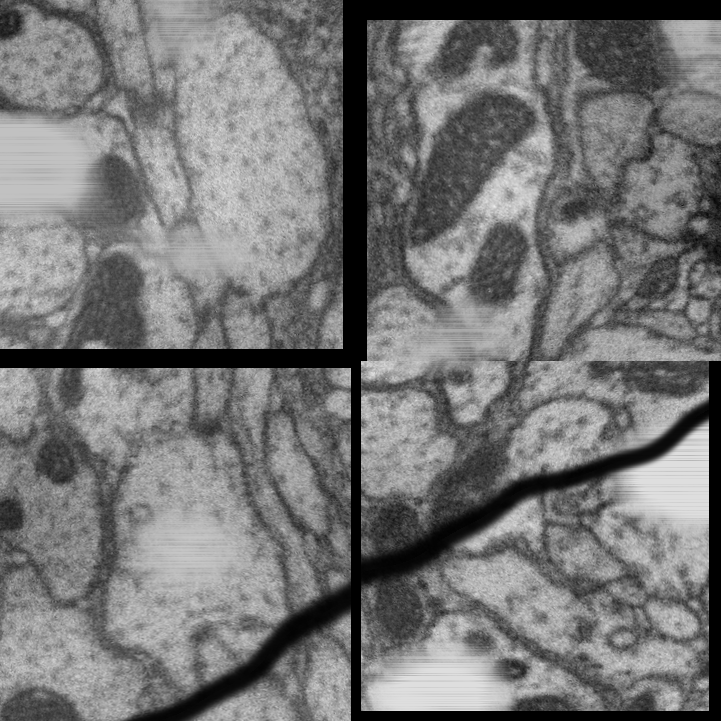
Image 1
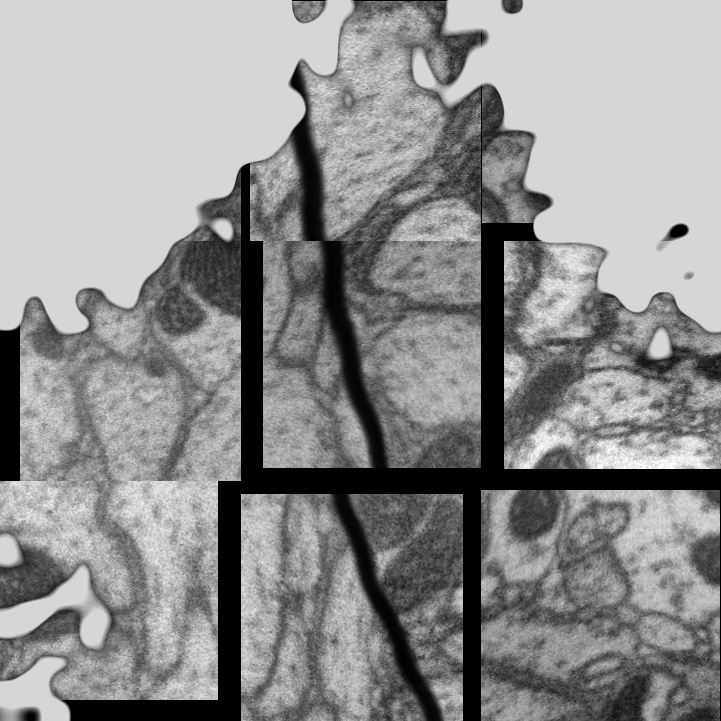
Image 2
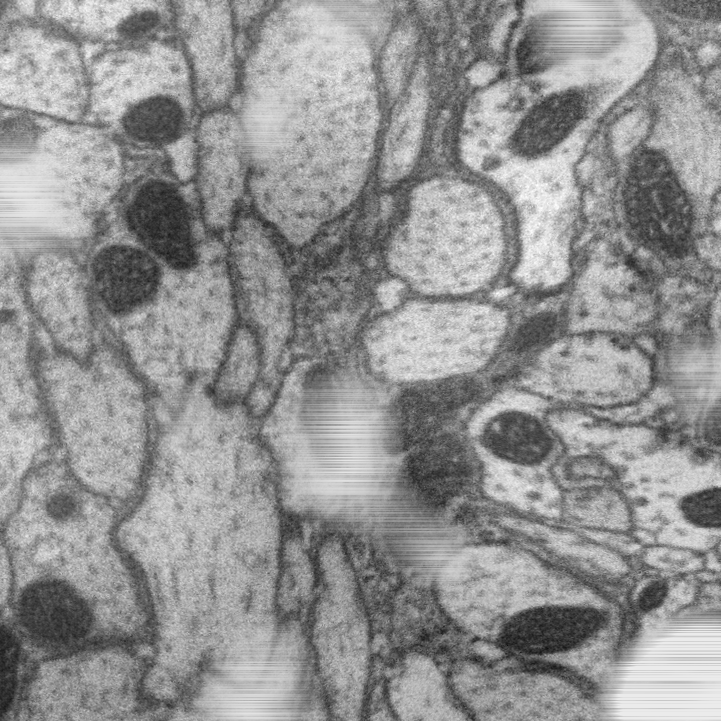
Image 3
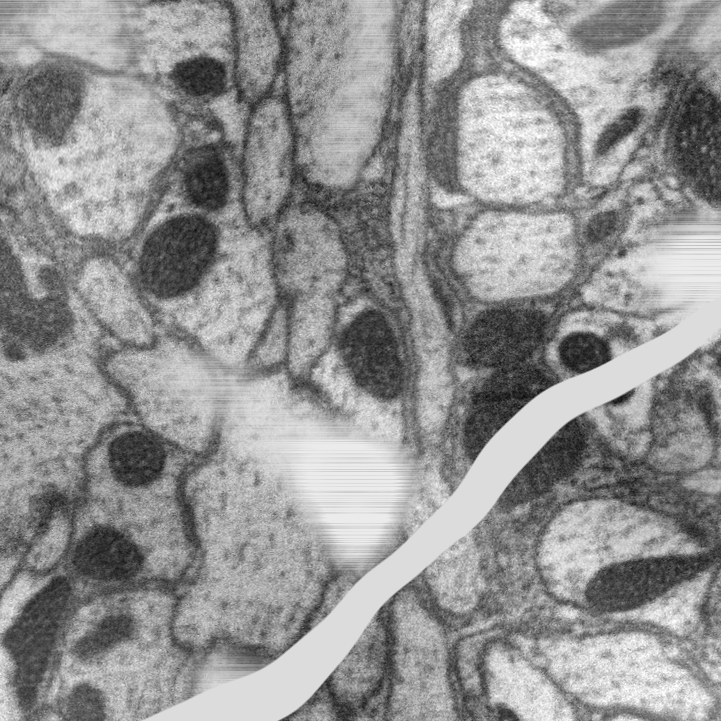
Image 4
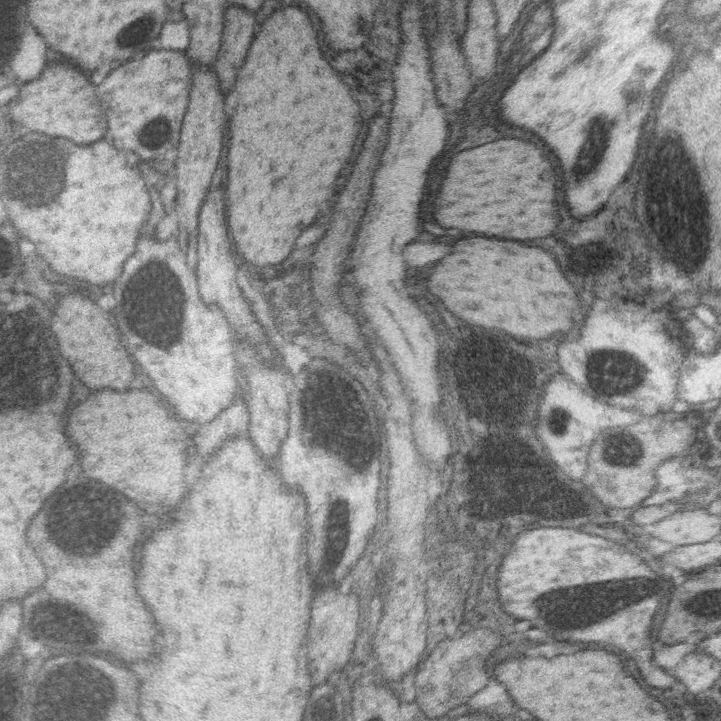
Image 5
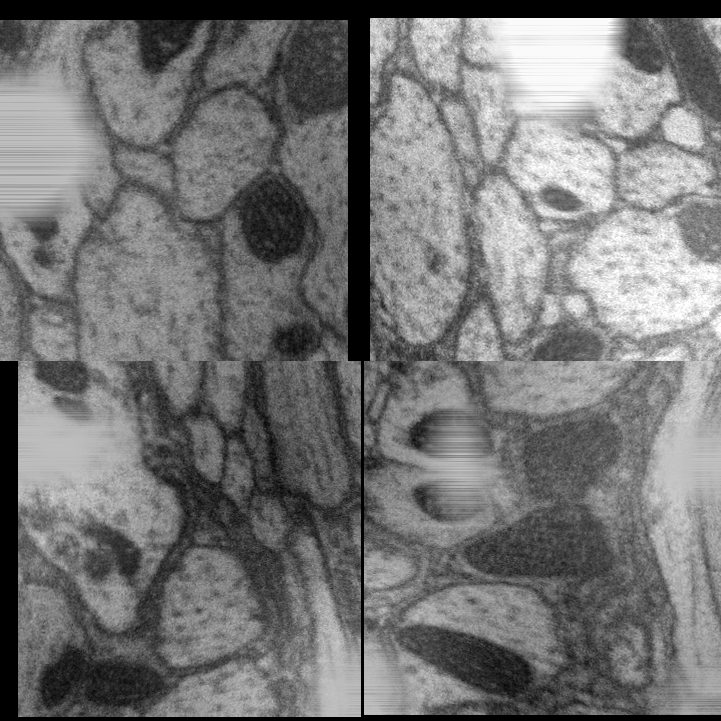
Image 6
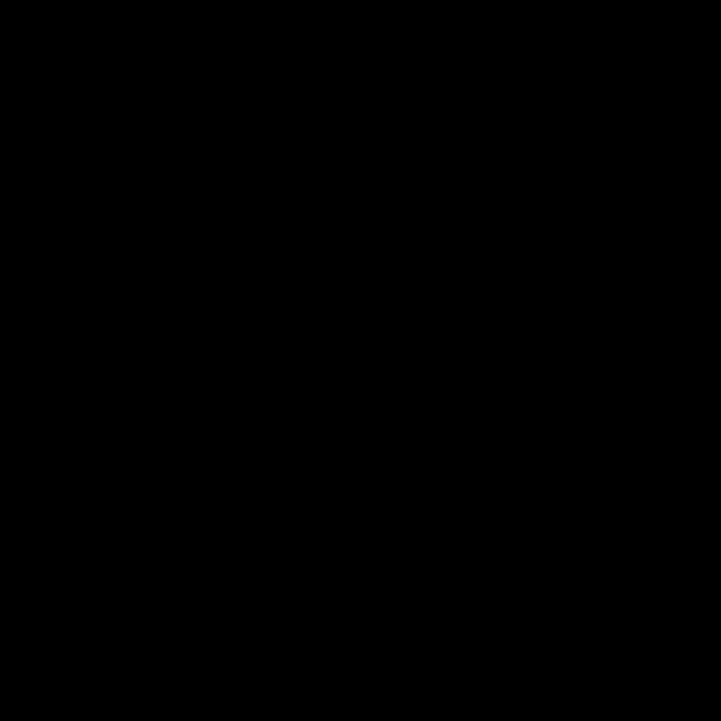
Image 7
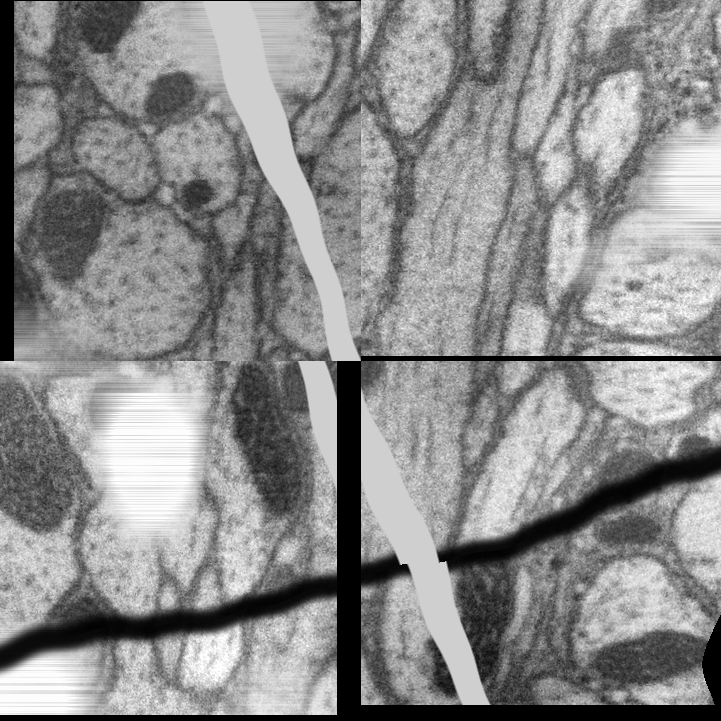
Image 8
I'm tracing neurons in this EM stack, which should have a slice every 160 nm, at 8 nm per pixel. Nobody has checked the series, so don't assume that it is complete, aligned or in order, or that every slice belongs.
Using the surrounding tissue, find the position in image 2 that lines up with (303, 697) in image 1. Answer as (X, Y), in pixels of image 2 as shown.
(292, 705)

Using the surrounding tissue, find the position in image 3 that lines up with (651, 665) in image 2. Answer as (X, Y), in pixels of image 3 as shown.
(652, 586)

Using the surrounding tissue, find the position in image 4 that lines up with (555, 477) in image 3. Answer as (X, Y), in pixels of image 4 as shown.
(635, 422)

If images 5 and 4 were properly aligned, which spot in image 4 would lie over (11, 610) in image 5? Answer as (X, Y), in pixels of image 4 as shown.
(60, 558)

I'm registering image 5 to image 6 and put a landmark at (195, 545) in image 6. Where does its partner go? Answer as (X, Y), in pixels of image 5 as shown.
(530, 130)

